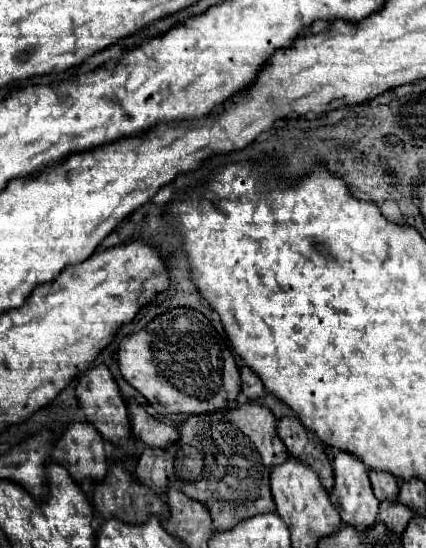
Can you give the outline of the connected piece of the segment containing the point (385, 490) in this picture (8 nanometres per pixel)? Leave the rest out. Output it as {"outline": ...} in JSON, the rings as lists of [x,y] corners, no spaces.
{"outline":[[[369,471],[369,479],[371,479],[371,485],[373,485],[375,497],[379,501],[383,501],[383,499],[397,501],[397,493],[399,493],[399,481],[397,481],[397,477],[393,477],[389,473]]]}

